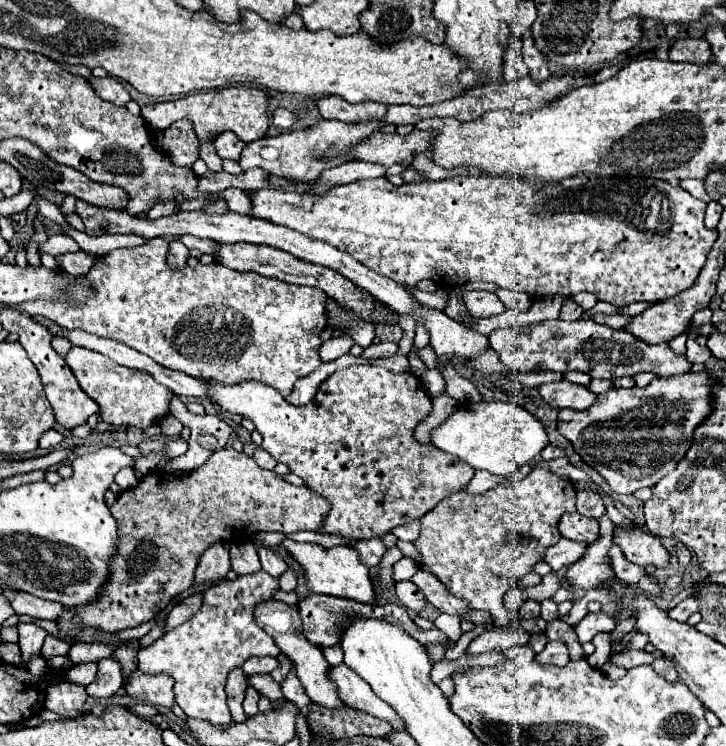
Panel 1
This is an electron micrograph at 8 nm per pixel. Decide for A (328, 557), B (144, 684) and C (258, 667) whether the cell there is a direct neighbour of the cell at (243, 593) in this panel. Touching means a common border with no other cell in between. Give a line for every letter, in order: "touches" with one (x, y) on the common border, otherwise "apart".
A: apart
B: touches (161, 673)
C: touches (258, 656)

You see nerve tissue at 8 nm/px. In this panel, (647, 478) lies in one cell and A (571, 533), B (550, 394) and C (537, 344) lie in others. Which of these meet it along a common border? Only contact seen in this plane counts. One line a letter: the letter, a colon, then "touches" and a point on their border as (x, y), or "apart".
A: apart
B: touches (578, 409)
C: touches (673, 376)

